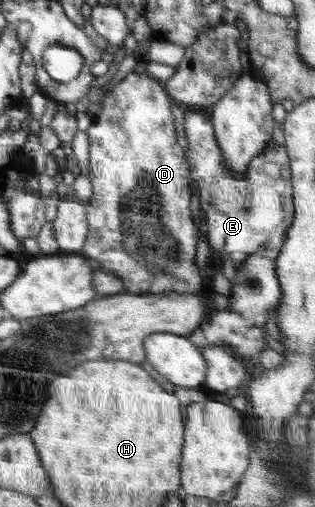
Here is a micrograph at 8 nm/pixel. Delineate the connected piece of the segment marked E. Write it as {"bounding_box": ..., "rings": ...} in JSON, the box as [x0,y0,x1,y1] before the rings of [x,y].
{"bounding_box":[184,110,293,260],"rings":[[[184,110],[184,137],[187,138],[187,162],[193,185],[199,194],[201,210],[208,216],[208,242],[220,260],[225,255],[245,255],[275,247],[281,249],[291,227],[293,188],[290,160],[285,146],[271,141],[263,155],[251,159],[245,177],[233,177],[221,161],[215,141],[213,122],[199,110]]]}

